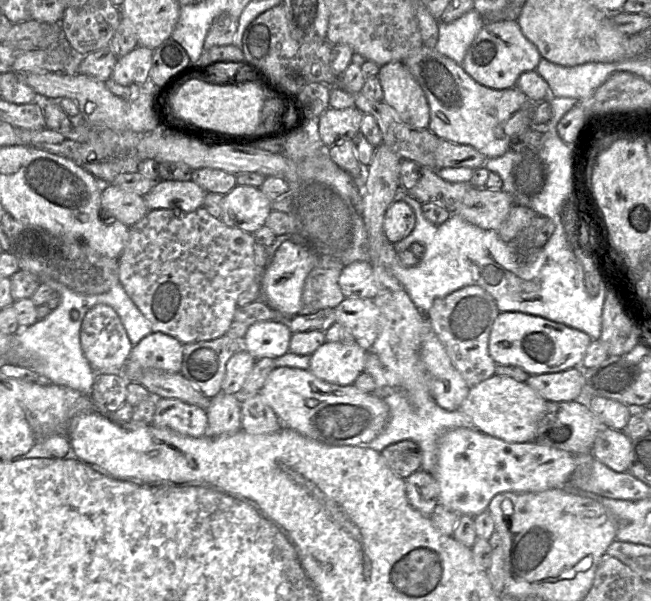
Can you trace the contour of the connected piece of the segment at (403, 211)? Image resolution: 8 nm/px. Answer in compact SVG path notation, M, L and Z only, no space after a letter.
M394 200L384 215L384 233L392 244L397 243L412 232L415 222L412 208L402 200Z

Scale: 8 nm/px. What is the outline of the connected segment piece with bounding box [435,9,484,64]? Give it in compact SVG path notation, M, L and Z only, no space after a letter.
M475 9L450 23L438 20L438 40L435 49L457 64L462 64L468 48L483 25L484 18Z

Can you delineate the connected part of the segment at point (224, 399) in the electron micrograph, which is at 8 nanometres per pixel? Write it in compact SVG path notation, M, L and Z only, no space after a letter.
M220 392L206 409L208 424L204 436L222 436L241 430L241 400L237 395Z

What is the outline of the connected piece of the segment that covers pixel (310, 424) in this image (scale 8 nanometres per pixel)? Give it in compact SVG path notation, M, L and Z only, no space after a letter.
M276 367L270 372L259 394L268 404L282 427L290 428L310 439L329 445L360 445L374 440L386 427L389 420L389 407L373 393L363 392L354 384L337 385L319 379L309 369L302 370L291 367Z

